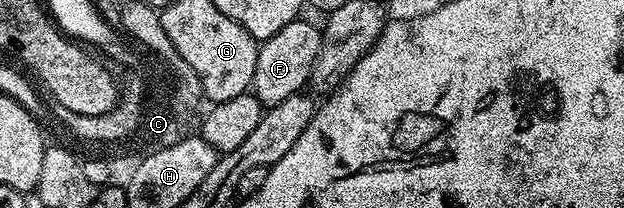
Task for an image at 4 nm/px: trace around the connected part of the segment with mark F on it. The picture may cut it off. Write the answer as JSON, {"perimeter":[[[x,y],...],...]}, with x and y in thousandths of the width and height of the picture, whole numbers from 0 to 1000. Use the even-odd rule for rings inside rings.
{"perimeter":[[[484,96],[463,101],[449,130],[449,149],[442,149],[442,168],[415,212],[404,452],[421,514],[455,495],[455,476],[492,423],[500,303],[506,303],[506,264],[513,245],[516,144],[508,115],[503,125],[500,106]]]}

